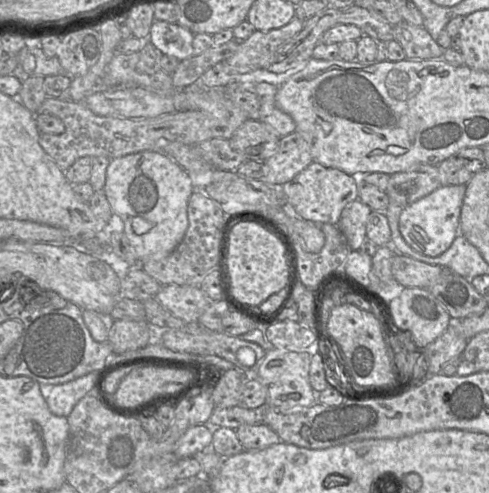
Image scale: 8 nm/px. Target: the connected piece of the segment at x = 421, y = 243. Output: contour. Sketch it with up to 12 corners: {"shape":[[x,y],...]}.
{"shape":[[444,185],[403,207],[399,231],[425,256],[459,234],[466,185]]}

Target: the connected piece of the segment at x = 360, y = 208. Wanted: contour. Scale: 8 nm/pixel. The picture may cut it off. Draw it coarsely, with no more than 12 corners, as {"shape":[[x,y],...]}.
{"shape":[[358,198],[342,210],[337,226],[351,250],[366,239],[372,209]]}

